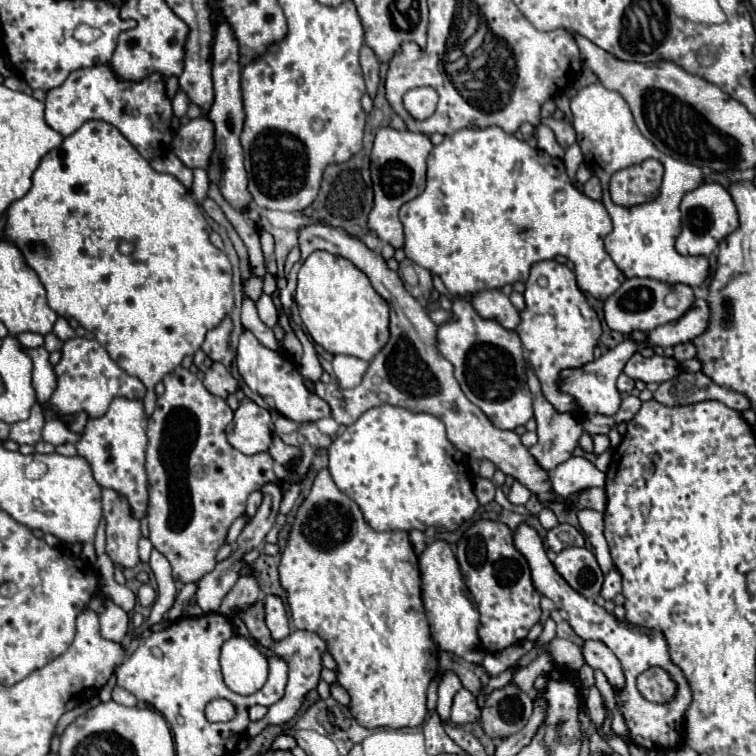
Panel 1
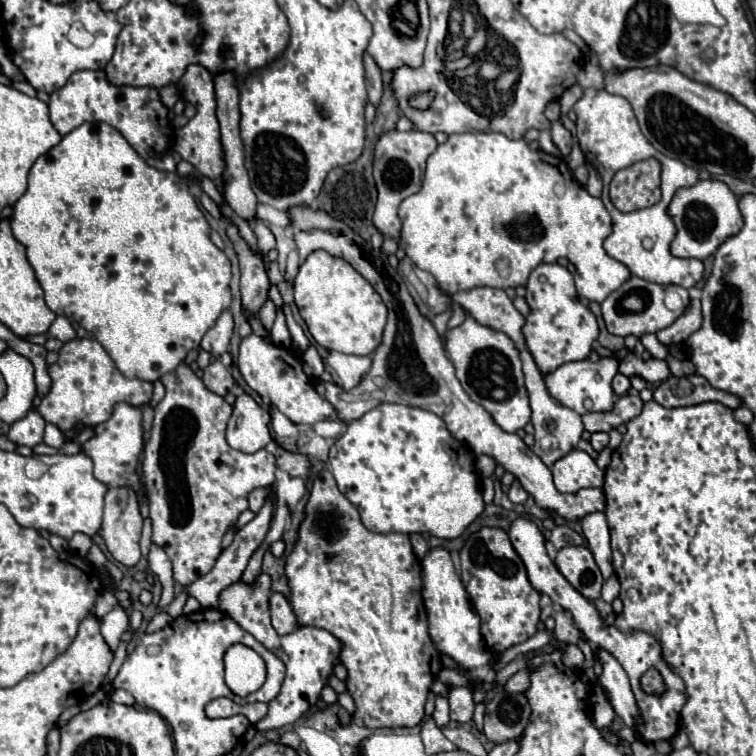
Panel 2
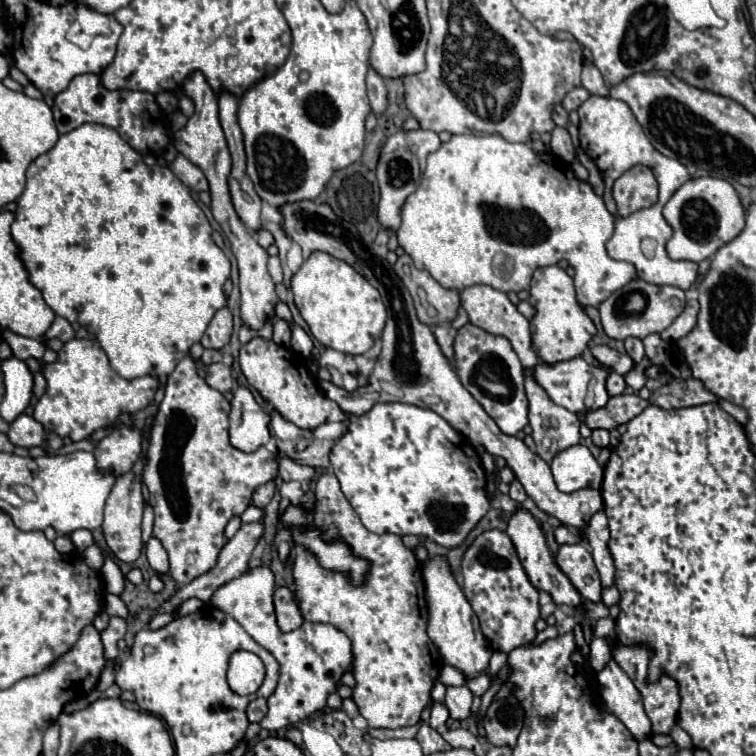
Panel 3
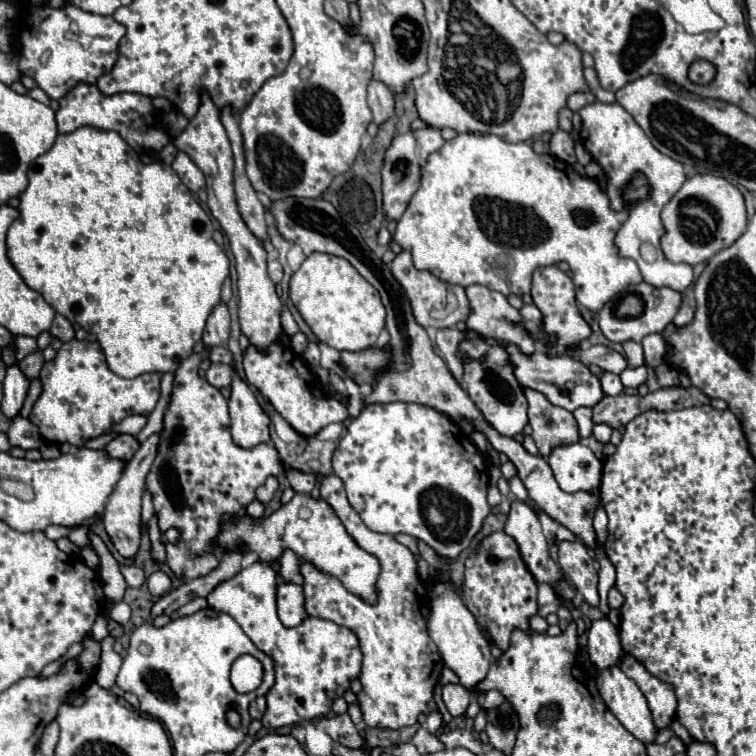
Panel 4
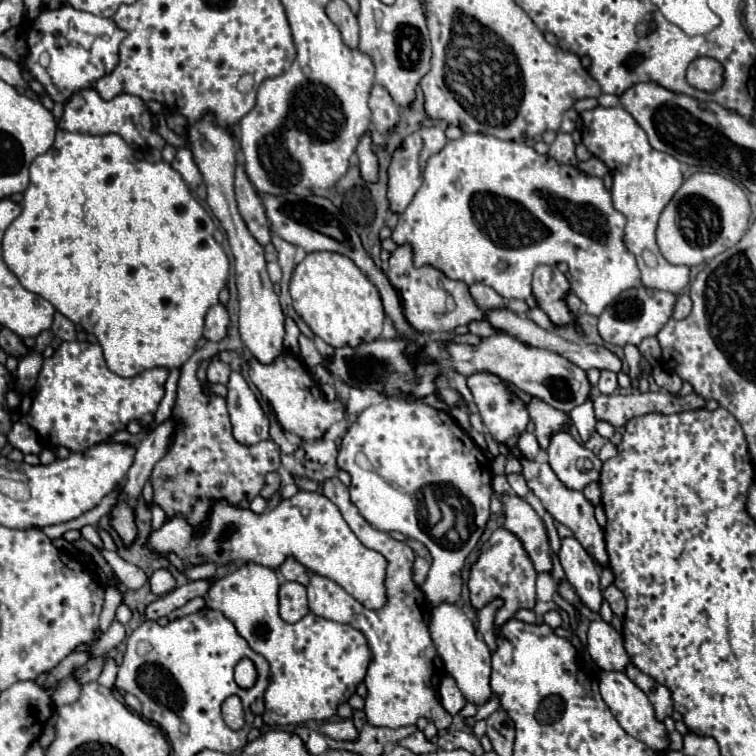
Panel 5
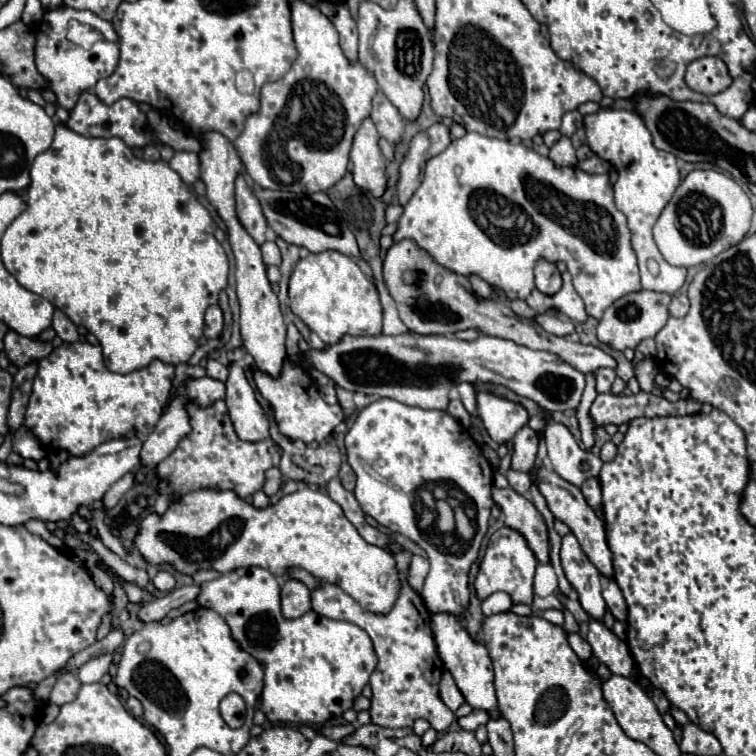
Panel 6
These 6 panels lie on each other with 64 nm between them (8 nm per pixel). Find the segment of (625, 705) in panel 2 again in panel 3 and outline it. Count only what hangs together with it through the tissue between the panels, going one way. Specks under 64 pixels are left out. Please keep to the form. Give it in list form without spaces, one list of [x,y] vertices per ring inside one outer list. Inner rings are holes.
[[[610,660],[602,672],[598,672],[598,690],[606,708],[620,718],[620,722],[632,732],[636,740],[650,738],[650,720],[646,716],[642,696],[636,690],[628,674]]]

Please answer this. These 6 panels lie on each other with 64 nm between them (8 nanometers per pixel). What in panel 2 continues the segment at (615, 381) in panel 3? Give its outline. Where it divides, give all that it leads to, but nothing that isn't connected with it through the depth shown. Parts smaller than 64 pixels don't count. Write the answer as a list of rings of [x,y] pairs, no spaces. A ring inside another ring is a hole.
[[[616,374],[614,380],[612,380],[612,390],[614,390],[614,394],[622,396],[622,394],[628,392],[628,388],[630,388],[630,380],[628,380],[626,376],[622,376],[622,374]]]

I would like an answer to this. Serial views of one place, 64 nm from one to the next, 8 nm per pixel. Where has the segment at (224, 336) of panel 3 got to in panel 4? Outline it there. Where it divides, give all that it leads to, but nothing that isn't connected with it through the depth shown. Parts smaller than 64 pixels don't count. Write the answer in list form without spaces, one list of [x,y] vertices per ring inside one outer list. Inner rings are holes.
[[[220,302],[206,320],[206,330],[202,340],[208,348],[212,348],[212,346],[228,342],[228,334],[230,334],[230,314],[226,304]]]

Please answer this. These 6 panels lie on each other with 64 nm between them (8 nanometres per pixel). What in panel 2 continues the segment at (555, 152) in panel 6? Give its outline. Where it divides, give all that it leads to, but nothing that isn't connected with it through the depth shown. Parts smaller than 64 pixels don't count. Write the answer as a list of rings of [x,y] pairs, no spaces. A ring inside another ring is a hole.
[[[554,122],[550,132],[552,132],[552,140],[554,140],[556,148],[560,150],[560,154],[568,156],[570,150],[572,150],[572,134],[560,122]]]

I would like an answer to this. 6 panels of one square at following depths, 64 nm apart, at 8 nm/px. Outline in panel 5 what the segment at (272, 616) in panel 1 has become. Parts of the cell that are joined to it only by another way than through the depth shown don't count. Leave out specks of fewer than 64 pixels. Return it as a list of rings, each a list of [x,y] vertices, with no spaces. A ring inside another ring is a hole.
[[[284,582],[280,586],[280,616],[286,622],[298,622],[310,612],[306,588],[298,582]]]

